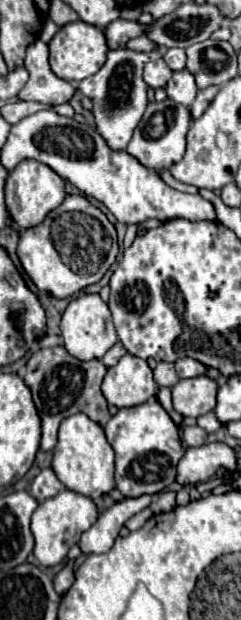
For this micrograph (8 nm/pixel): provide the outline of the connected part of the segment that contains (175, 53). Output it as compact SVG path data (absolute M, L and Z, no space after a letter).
M168 48L162 58L172 70L182 70L186 66L186 52L182 48Z

